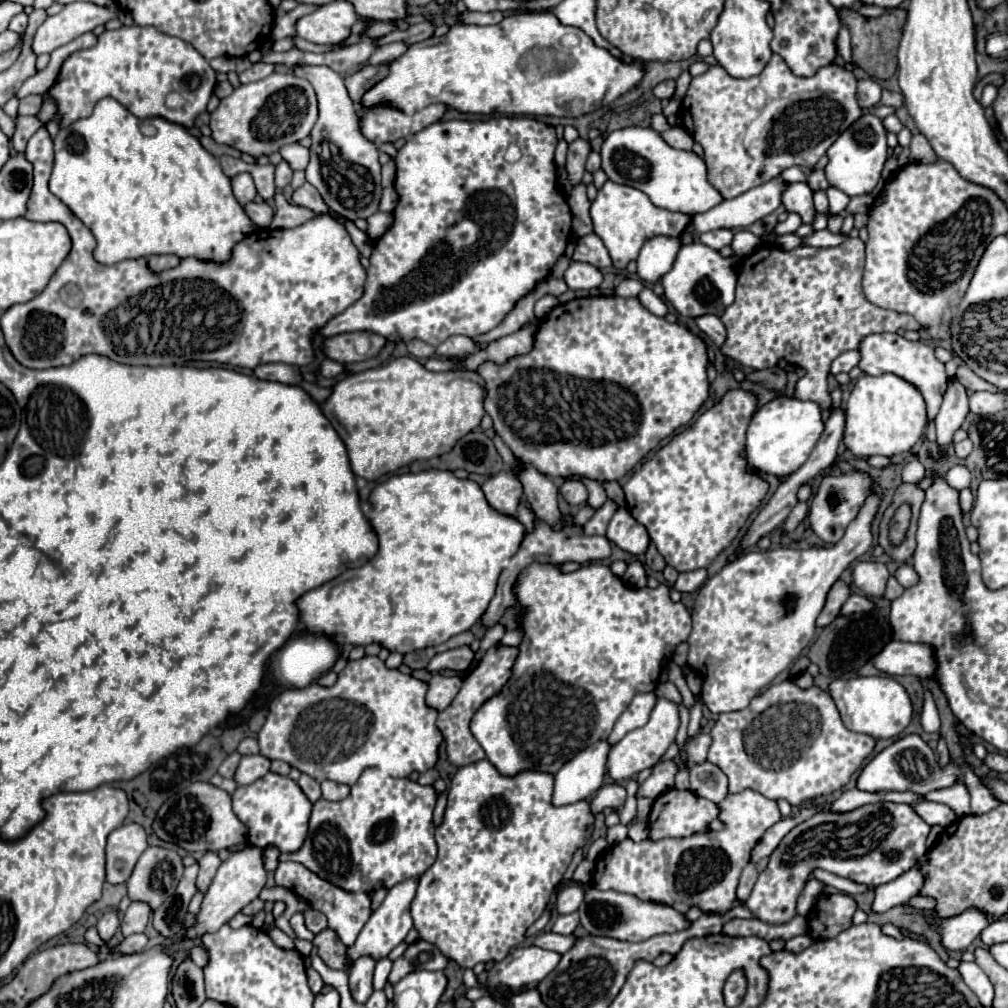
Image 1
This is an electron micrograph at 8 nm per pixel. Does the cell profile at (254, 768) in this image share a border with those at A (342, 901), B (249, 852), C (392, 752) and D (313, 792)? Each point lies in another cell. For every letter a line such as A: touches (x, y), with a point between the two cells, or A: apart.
A: apart
B: apart
C: touches (265, 756)
D: apart

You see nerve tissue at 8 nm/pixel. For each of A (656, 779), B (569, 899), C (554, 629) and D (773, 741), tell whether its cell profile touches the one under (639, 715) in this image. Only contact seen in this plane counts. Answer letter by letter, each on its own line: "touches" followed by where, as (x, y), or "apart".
A: apart
B: apart
C: touches (625, 709)
D: apart

